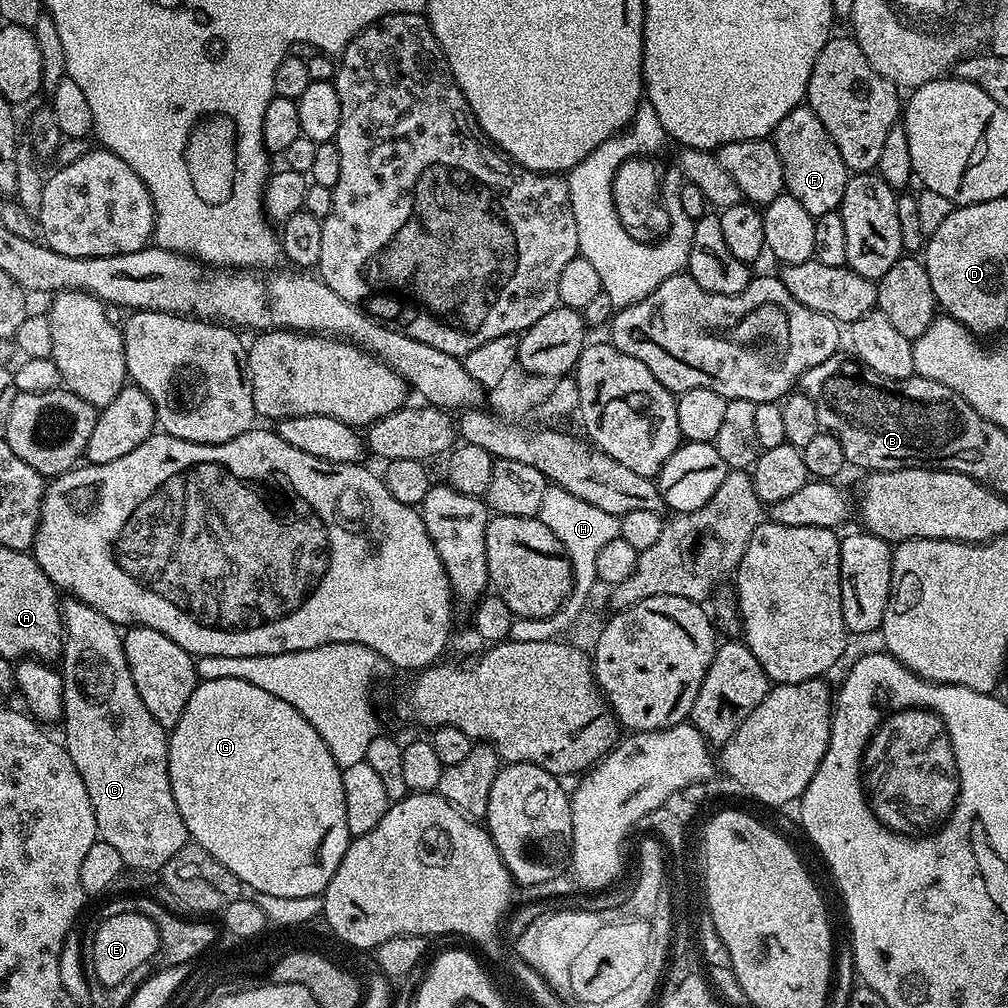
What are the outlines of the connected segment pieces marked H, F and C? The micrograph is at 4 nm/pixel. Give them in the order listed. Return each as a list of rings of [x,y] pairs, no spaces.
[[[550,484],[546,493],[542,494],[542,503],[537,512],[537,519],[550,527],[558,538],[565,555],[572,566],[571,594],[567,596],[563,606],[552,616],[545,619],[526,619],[515,617],[508,631],[507,639],[516,642],[538,642],[544,640],[565,639],[572,630],[576,629],[590,598],[590,594],[598,584],[597,558],[602,547],[620,535],[620,517],[610,514],[582,500],[560,486]]]
[[[801,106],[790,110],[782,122],[778,122],[774,133],[774,143],[778,150],[778,158],[782,162],[782,174],[787,195],[793,196],[811,216],[821,216],[827,212],[835,212],[842,202],[842,194],[846,190],[846,182],[849,178],[846,162],[842,162],[842,154],[838,154],[838,146],[826,134],[826,126],[818,122],[818,114],[814,114],[811,108]]]
[[[68,598],[63,601],[62,615],[64,618],[64,650],[62,653],[62,675],[64,678],[64,719],[62,727],[64,727],[64,736],[62,735],[62,743],[70,754],[70,762],[74,762],[74,766],[78,770],[78,774],[82,774],[82,782],[86,782],[86,794],[90,794],[90,806],[94,806],[94,818],[96,819],[96,830],[99,839],[110,842],[110,846],[114,846],[114,850],[118,850],[118,854],[122,854],[122,862],[129,869],[131,868],[156,868],[163,869],[166,862],[170,862],[170,858],[174,858],[174,854],[178,854],[178,850],[182,850],[184,844],[189,843],[188,827],[186,822],[182,822],[182,814],[178,814],[178,802],[174,802],[174,790],[170,786],[170,774],[168,773],[168,738],[169,733],[162,727],[158,726],[158,722],[154,722],[154,718],[150,715],[150,710],[146,710],[146,705],[142,703],[142,698],[138,695],[138,686],[134,686],[134,678],[130,678],[130,666],[126,662],[126,654],[124,653],[124,638],[121,629],[114,622],[110,622],[110,618],[106,618],[106,614],[98,614],[98,610],[94,610],[89,604],[83,604],[82,601],[75,598]]]

